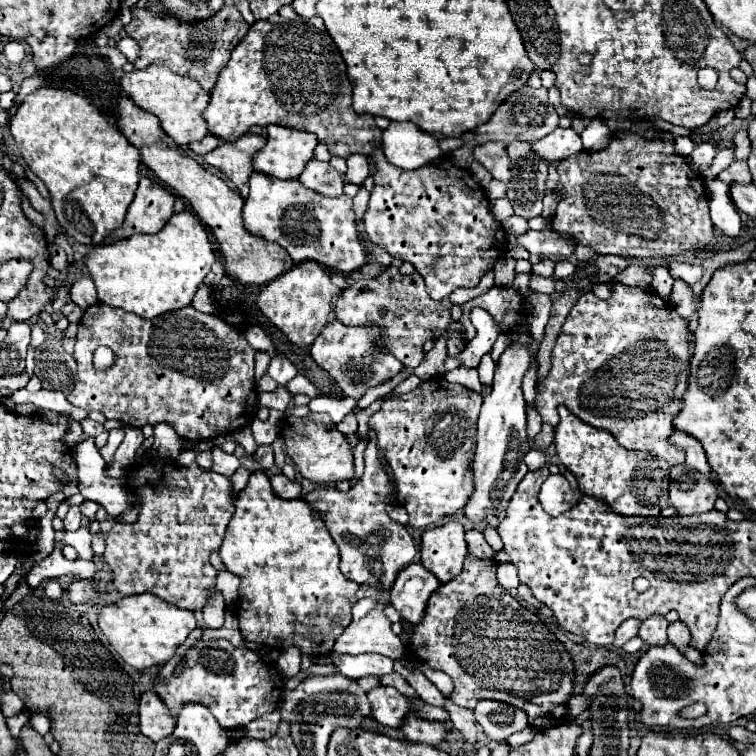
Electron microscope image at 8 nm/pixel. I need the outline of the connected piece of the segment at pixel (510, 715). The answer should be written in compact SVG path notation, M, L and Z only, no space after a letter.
M482 700L474 708L474 712L476 712L476 722L492 740L506 740L510 734L524 730L528 726L526 712L506 702Z

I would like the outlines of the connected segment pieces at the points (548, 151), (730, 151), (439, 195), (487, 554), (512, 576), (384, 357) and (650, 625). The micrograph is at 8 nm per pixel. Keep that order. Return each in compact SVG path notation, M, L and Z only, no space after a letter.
M556 128L552 134L544 136L542 140L534 142L532 146L534 154L548 162L560 162L572 154L580 154L584 150L580 134L576 134L572 128Z
M724 146L724 148L718 150L712 166L710 166L702 176L710 180L710 178L714 178L718 172L722 172L724 168L728 168L732 162L734 162L734 148L732 148L732 146Z
M374 148L370 154L374 162L374 190L370 192L370 204L364 214L364 228L372 244L382 246L390 256L398 256L414 264L414 268L426 280L426 290L434 300L446 298L458 286L476 286L486 270L494 266L498 256L504 256L506 238L500 222L494 220L490 212L490 202L480 188L470 184L466 178L470 172L466 168L456 168L444 158L438 164L424 164L416 170L402 170L390 164L382 148Z
M468 530L466 532L466 544L468 544L468 552L472 552L478 558L494 558L494 550L488 546L488 542L484 540L484 534L480 530Z
M502 562L498 564L498 570L496 570L496 580L500 584L502 590L512 590L520 584L518 580L518 568L512 564L512 562Z
M334 318L314 340L312 358L320 368L324 368L332 378L336 378L338 386L346 396L360 400L368 388L374 388L394 378L402 370L400 360L396 360L396 356L392 354L386 354L386 350L376 342L378 340L372 334L370 326L346 326Z
M652 614L652 618L646 618L646 620L642 622L638 636L640 636L648 646L666 644L666 642L668 642L666 628L668 628L666 618L660 616L660 614Z

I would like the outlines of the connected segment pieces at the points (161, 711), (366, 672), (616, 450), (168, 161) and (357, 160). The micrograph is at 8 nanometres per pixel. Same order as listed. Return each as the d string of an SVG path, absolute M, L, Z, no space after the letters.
M148 690L140 698L140 732L148 736L152 742L158 742L172 734L176 726L176 718L162 704L156 692Z
M332 654L332 662L336 664L338 672L348 678L362 678L362 676L384 676L392 672L394 660L380 656L380 654Z
M566 406L558 408L560 422L556 426L556 454L560 462L576 476L578 488L588 494L602 498L624 516L674 516L676 510L668 504L668 470L670 466L660 460L652 458L652 454L626 450L616 442L616 438L606 432L598 430L572 412Z
M120 96L116 100L116 112L114 112L116 124L120 132L140 148L142 162L172 190L176 190L186 202L192 206L192 210L200 216L200 220L212 230L220 244L220 252L224 256L226 274L242 284L268 284L278 274L284 274L292 268L292 258L288 252L276 244L268 242L244 228L242 222L242 196L232 190L220 176L212 174L208 168L198 164L192 156L186 156L186 152L160 128L160 122L154 114L144 112L142 108L136 108L132 98Z
M352 154L348 158L346 180L354 182L354 184L362 184L368 176L370 176L370 162L368 162L368 158L362 156L362 154Z

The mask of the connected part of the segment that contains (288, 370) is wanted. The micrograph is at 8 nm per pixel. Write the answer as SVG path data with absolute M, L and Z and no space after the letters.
M278 354L278 356L272 358L272 362L270 362L270 366L268 366L268 374L270 374L278 384L284 386L288 380L292 380L292 378L298 374L298 370L296 370L296 366L294 366L286 356Z

